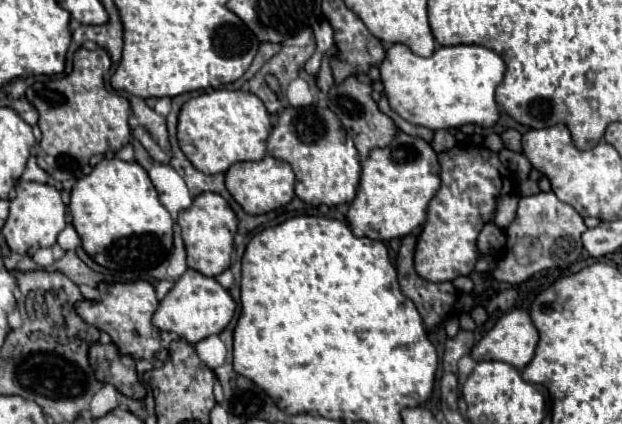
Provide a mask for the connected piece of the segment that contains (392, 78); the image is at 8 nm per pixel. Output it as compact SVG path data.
M393 44L379 70L391 110L411 124L441 130L463 124L495 126L499 120L495 88L501 84L505 68L503 58L483 46L439 46L425 58L413 54L405 44Z

